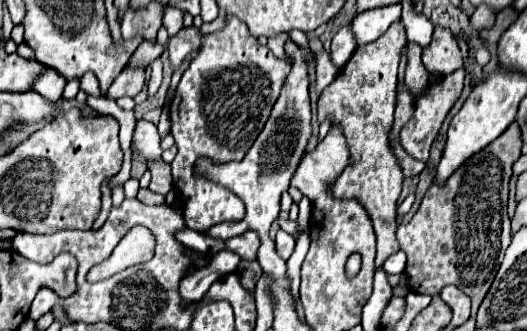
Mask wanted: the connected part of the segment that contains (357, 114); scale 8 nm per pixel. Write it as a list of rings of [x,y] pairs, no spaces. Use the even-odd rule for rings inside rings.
[[[393,22],[393,26],[375,42],[359,46],[357,52],[353,54],[353,58],[343,66],[343,70],[337,74],[337,78],[321,92],[319,98],[319,122],[323,122],[325,118],[331,120],[331,124],[339,124],[345,132],[349,150],[351,150],[351,158],[353,158],[353,166],[347,166],[347,170],[343,170],[341,178],[337,178],[337,182],[331,186],[331,194],[339,196],[339,198],[359,198],[359,202],[365,206],[365,210],[371,216],[375,234],[377,234],[377,256],[375,256],[375,270],[379,270],[383,266],[383,262],[395,252],[399,250],[399,242],[395,238],[397,232],[397,200],[401,194],[401,184],[403,184],[403,174],[401,168],[397,164],[397,158],[393,156],[391,148],[389,148],[389,140],[387,134],[391,130],[393,124],[393,110],[395,110],[395,94],[397,94],[397,68],[399,68],[399,60],[401,60],[401,50],[407,44],[407,36],[405,36],[405,28],[401,22]]]

